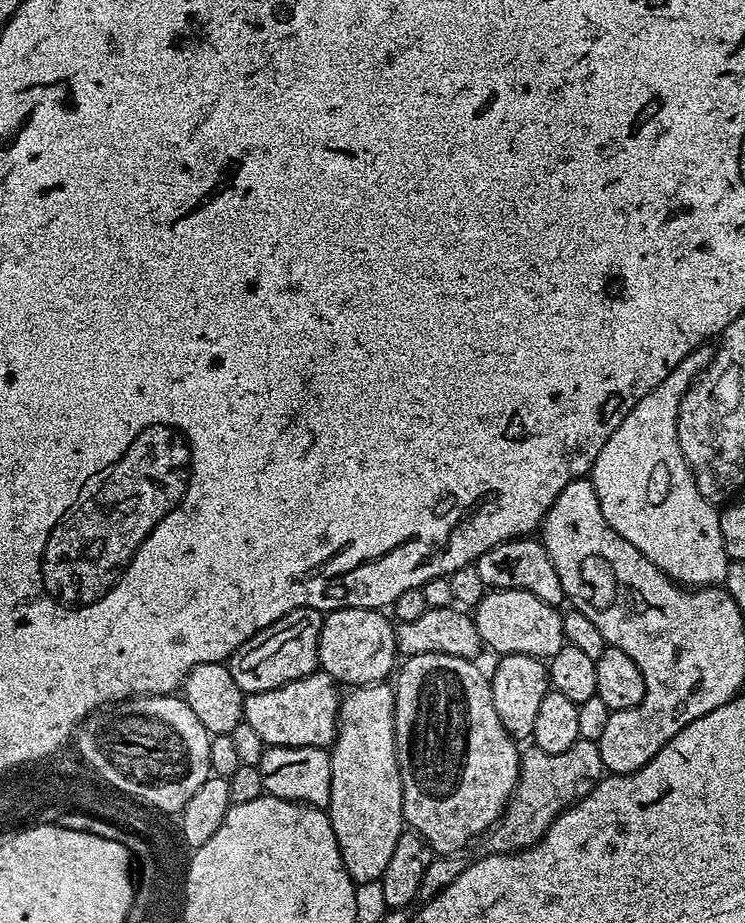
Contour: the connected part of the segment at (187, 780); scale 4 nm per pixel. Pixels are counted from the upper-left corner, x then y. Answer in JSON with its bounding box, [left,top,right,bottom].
[74,694,212,809]

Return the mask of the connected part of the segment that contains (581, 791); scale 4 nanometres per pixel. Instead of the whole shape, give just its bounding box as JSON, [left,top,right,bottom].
[491,740,606,852]

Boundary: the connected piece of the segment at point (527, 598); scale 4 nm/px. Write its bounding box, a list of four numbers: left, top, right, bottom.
[474,588,566,658]

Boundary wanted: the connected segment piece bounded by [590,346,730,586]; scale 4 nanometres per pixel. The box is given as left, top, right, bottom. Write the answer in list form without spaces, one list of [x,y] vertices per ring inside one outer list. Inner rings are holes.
[[[700,347],[692,351],[680,366],[670,373],[670,375],[662,381],[659,386],[653,388],[651,392],[646,393],[638,403],[624,415],[623,422],[618,426],[618,430],[614,430],[614,434],[610,434],[610,438],[602,446],[602,450],[598,454],[598,458],[592,463],[590,479],[594,490],[600,495],[598,504],[602,510],[602,518],[606,518],[606,522],[615,529],[619,536],[624,536],[626,542],[630,542],[637,548],[639,552],[647,555],[649,560],[654,560],[656,565],[666,573],[667,576],[678,578],[679,583],[684,586],[716,586],[721,582],[727,581],[728,578],[728,551],[724,549],[724,539],[722,538],[722,530],[720,529],[720,512],[706,498],[702,498],[702,494],[698,490],[698,486],[692,477],[692,470],[689,468],[686,458],[680,449],[678,442],[678,430],[676,429],[676,419],[680,413],[680,397],[687,392],[692,381],[696,379],[698,373],[707,367],[711,360],[711,355],[707,347]]]

